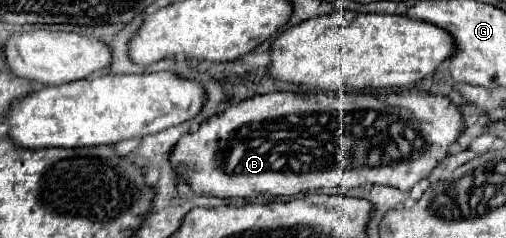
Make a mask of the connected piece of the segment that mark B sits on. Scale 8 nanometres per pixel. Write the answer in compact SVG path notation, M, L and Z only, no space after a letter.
M411 89L405 93L381 93L381 95L327 95L327 93L307 93L307 95L293 95L293 93L269 93L269 95L255 95L251 99L241 101L239 105L229 105L227 111L213 115L211 119L205 119L195 133L185 133L173 151L169 153L171 167L175 171L177 181L189 185L197 195L209 195L209 197L223 197L223 199L251 199L259 195L267 197L279 197L279 195L295 195L299 191L307 189L319 189L319 187L361 187L361 185L393 185L401 191L411 189L419 179L427 177L429 171L445 157L447 147L457 141L457 137L463 131L463 117L459 109L443 95L429 95L419 89Z

